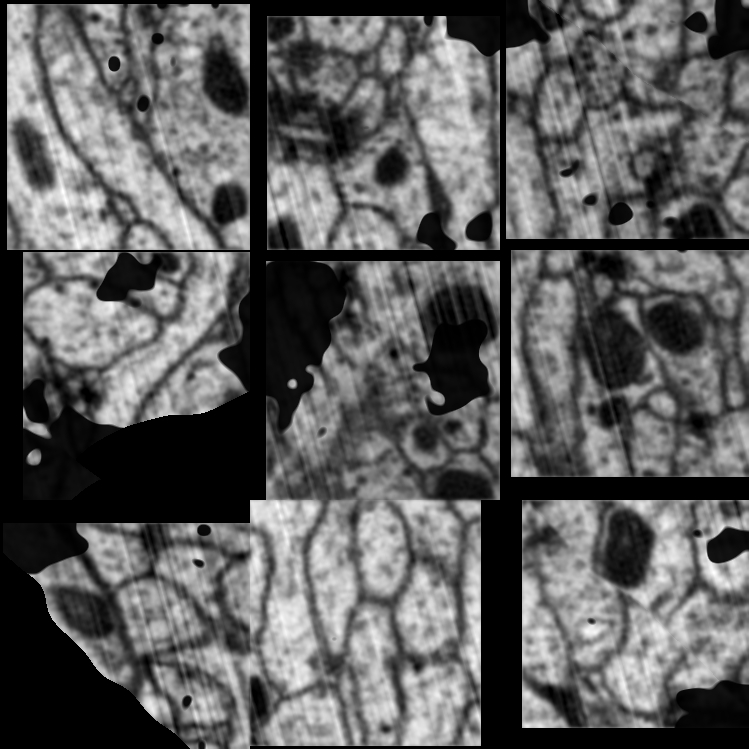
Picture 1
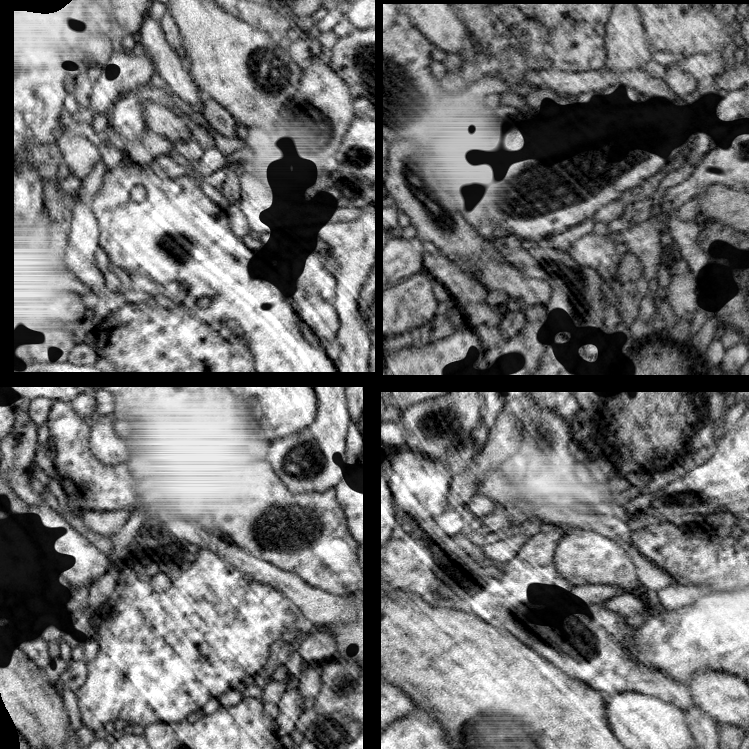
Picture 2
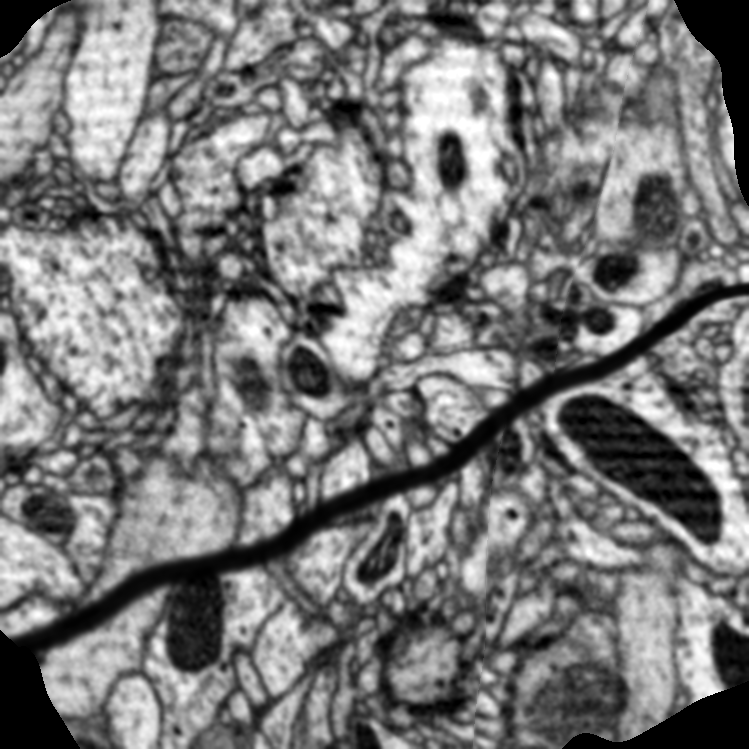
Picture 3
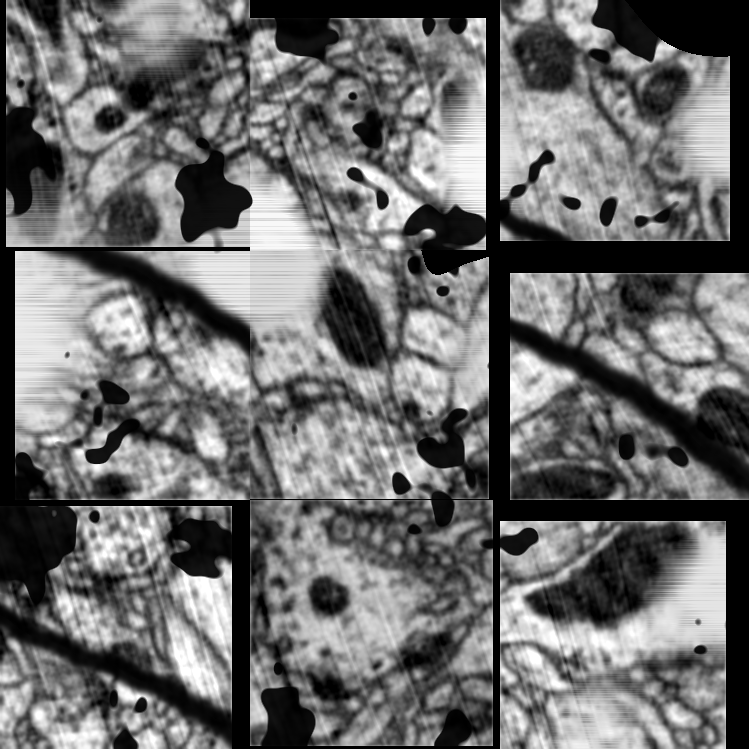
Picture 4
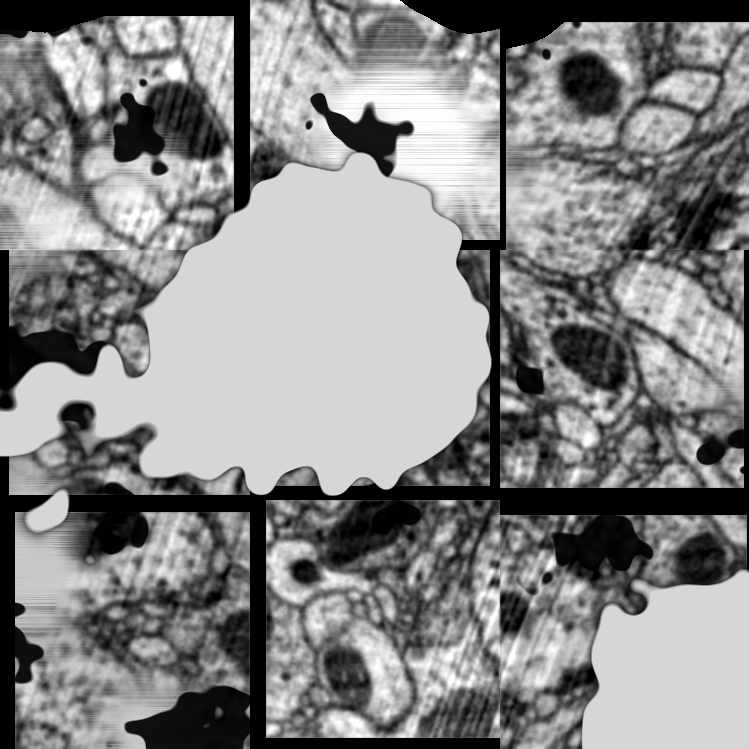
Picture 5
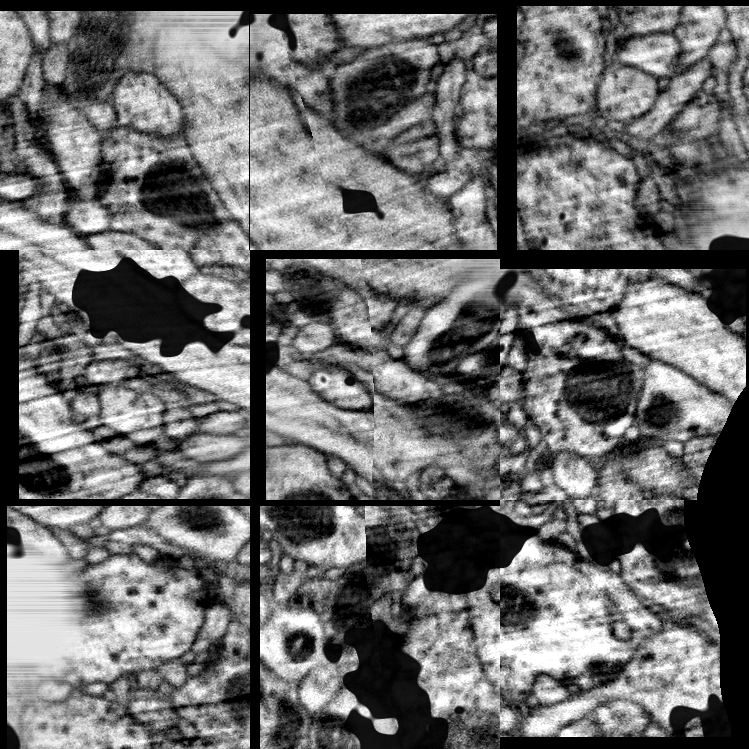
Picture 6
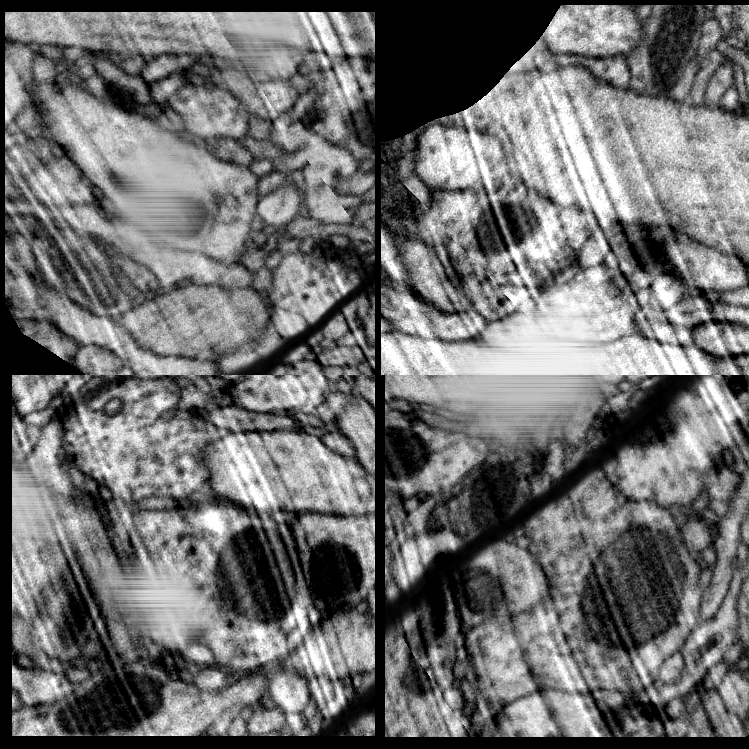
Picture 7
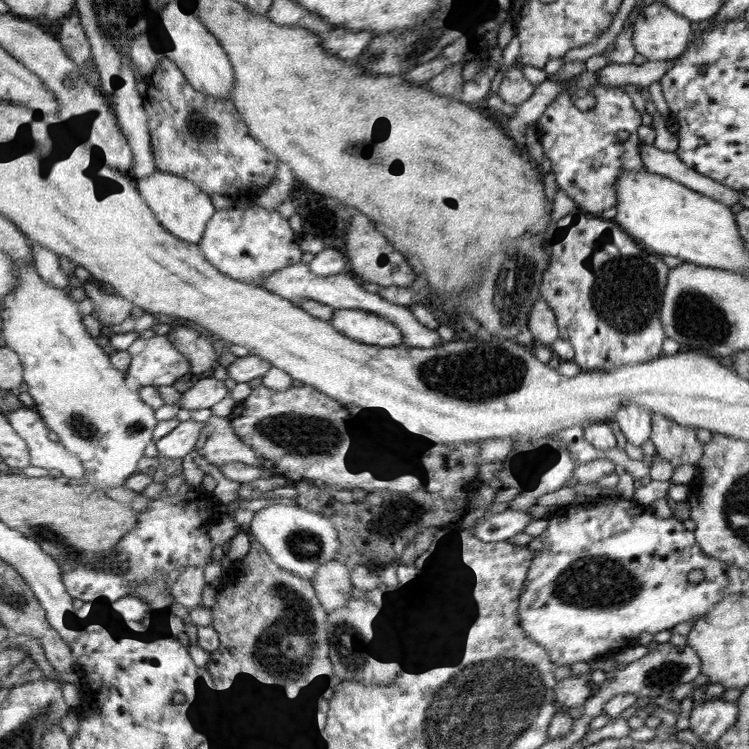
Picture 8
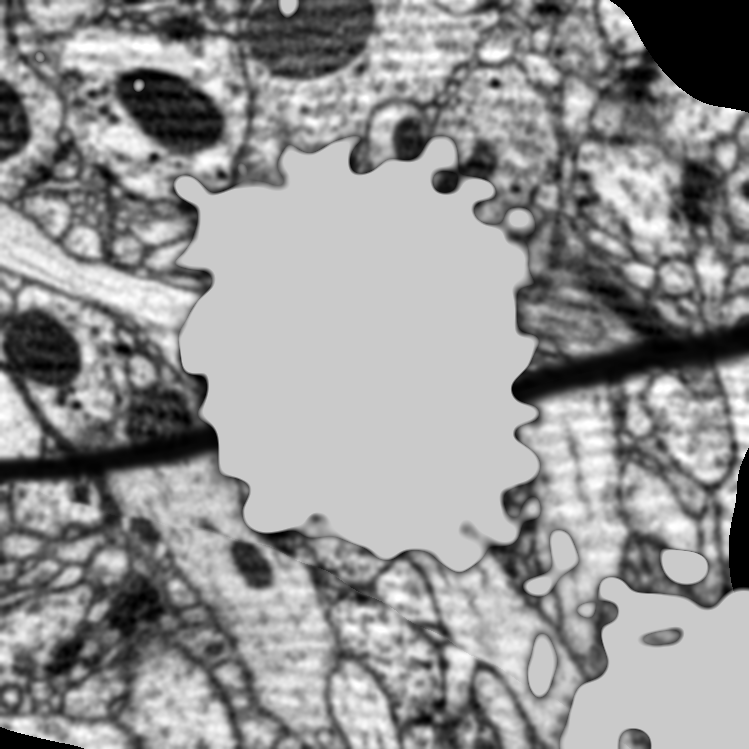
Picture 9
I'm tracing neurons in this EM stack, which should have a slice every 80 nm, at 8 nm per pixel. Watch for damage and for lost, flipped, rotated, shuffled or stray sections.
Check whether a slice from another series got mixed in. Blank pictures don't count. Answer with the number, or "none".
1

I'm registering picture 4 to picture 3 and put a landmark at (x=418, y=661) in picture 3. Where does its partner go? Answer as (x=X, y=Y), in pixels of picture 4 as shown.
(x=356, y=109)

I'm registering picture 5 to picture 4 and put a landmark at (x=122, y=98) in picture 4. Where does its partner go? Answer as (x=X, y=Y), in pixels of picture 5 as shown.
(x=319, y=559)

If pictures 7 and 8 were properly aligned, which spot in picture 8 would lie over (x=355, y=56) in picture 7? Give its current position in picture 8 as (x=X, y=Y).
(x=313, y=383)

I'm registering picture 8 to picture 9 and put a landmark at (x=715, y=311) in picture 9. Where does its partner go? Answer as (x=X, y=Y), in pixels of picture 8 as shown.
(x=54, y=602)

